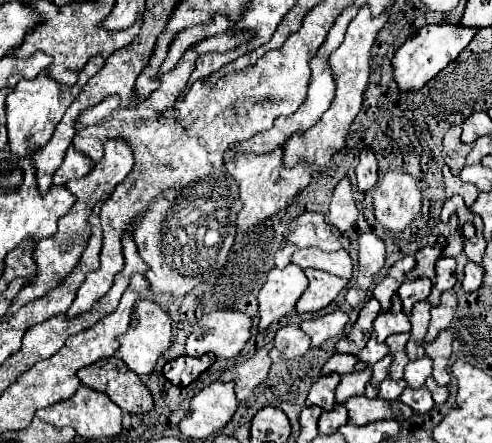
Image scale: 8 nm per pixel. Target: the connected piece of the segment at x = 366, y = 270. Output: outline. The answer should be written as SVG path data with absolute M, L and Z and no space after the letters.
M363 232L359 236L359 276L345 296L349 306L357 306L365 298L373 278L379 274L383 264L385 264L383 240L375 232Z

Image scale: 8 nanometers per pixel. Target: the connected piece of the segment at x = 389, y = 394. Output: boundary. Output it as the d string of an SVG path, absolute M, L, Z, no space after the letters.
M385 378L383 382L381 382L381 386L379 386L379 398L383 398L383 400L389 400L389 402L393 402L393 400L399 400L399 396L403 394L403 390L407 388L407 382L401 378L401 380L391 380L391 378Z

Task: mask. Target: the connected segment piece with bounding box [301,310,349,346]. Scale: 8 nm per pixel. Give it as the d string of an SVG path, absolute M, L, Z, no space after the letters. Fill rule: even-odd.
M337 310L337 312L325 314L321 318L301 322L301 328L303 328L303 332L307 332L311 336L311 346L319 346L321 342L325 342L329 338L339 336L343 332L347 320L349 320L349 316L341 310Z

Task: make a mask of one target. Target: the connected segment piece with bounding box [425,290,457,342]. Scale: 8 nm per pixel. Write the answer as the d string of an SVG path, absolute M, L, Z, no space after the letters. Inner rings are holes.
M451 290L443 292L441 294L441 302L439 306L431 308L431 322L429 322L429 330L427 330L427 336L425 336L425 342L433 342L435 336L449 328L453 316L455 316L455 308L457 308L457 298Z

